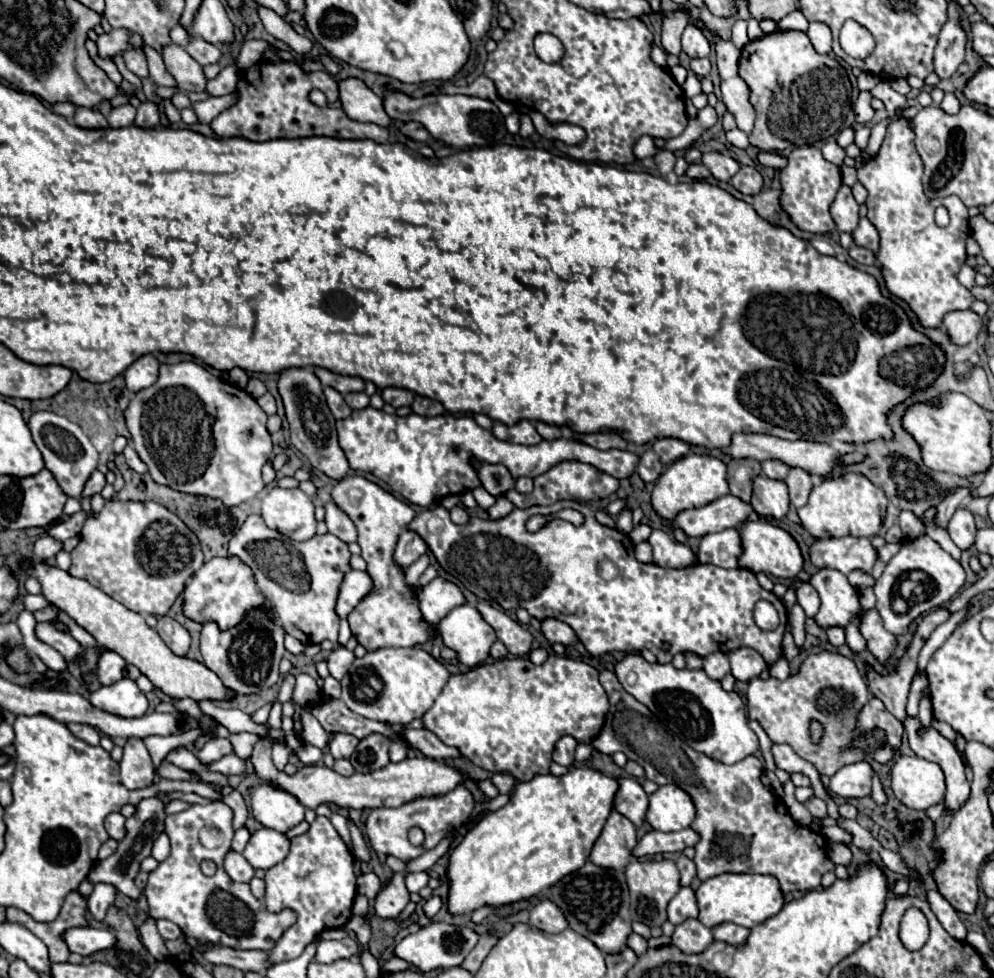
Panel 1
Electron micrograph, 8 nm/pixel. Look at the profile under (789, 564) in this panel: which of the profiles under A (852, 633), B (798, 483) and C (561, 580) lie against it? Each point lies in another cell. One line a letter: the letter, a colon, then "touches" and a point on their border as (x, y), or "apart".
A: apart
B: apart
C: touches (749, 569)

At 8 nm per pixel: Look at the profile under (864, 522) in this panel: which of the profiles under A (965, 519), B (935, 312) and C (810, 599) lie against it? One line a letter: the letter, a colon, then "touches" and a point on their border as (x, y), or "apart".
A: apart
B: apart
C: apart

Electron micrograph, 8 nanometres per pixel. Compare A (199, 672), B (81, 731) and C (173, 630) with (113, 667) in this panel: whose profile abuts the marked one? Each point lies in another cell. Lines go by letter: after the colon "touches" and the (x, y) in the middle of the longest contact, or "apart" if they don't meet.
A: touches (118, 654)
B: apart
C: apart

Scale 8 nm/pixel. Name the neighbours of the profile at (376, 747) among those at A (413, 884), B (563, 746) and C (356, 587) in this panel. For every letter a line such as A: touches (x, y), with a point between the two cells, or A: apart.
A: apart
B: apart
C: apart

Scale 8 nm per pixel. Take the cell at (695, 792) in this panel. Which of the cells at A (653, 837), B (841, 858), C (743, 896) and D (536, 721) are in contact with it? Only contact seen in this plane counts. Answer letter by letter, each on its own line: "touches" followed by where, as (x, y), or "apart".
A: touches (697, 834)
B: touches (829, 855)
C: touches (750, 872)
D: touches (608, 706)

